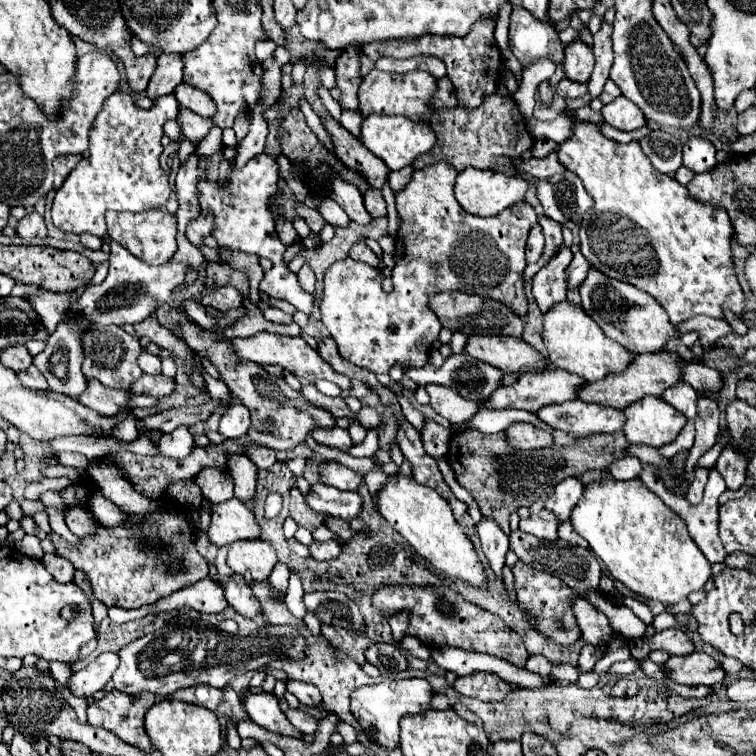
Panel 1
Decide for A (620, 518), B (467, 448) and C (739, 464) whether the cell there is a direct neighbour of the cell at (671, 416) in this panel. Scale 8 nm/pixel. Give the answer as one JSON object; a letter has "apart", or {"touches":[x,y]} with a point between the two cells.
{"A":"apart","B":{"touches":[626,437]},"C":"apart"}

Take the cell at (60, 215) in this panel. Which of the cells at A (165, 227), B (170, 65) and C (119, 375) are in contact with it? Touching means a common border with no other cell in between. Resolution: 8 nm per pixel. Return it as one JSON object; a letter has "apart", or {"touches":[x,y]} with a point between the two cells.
{"A":{"touches":[126,210]},"B":{"touches":[164,94]},"C":"apart"}

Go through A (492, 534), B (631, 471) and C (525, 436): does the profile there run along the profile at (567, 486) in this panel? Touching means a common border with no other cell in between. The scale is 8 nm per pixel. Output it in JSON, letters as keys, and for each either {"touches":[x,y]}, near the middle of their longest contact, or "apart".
{"A":"apart","B":"apart","C":"apart"}

